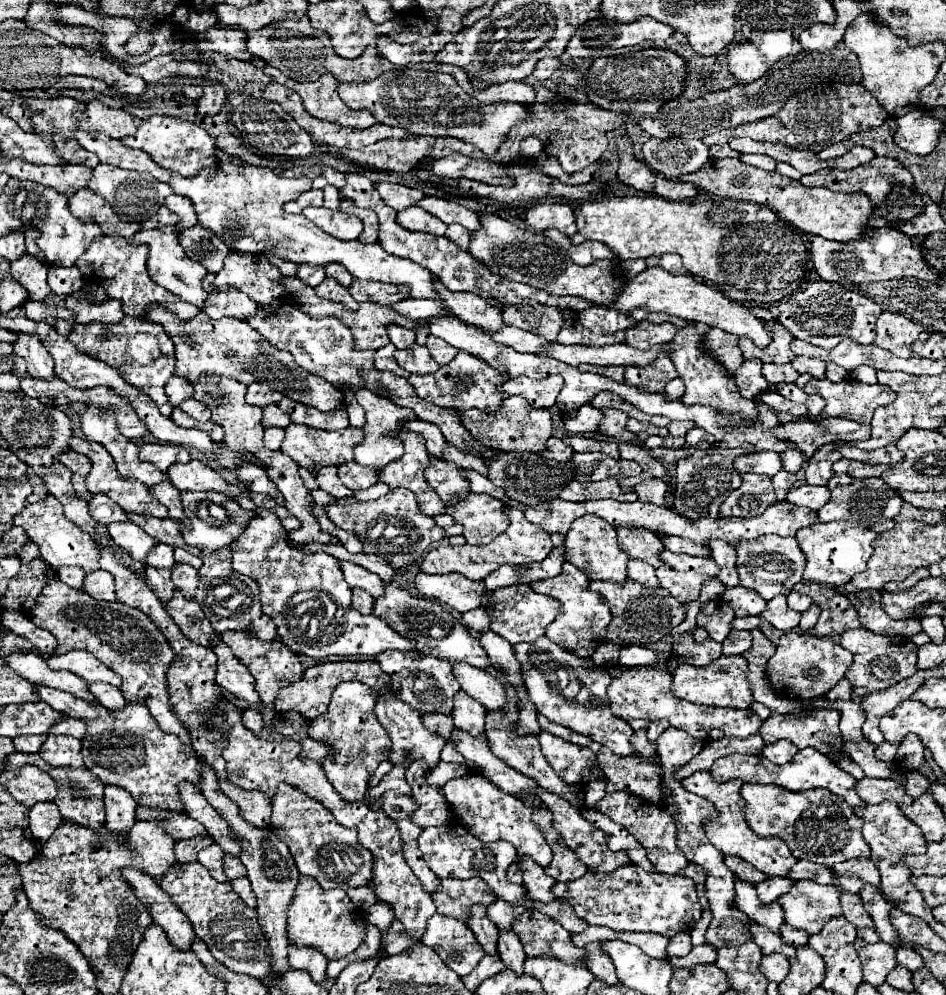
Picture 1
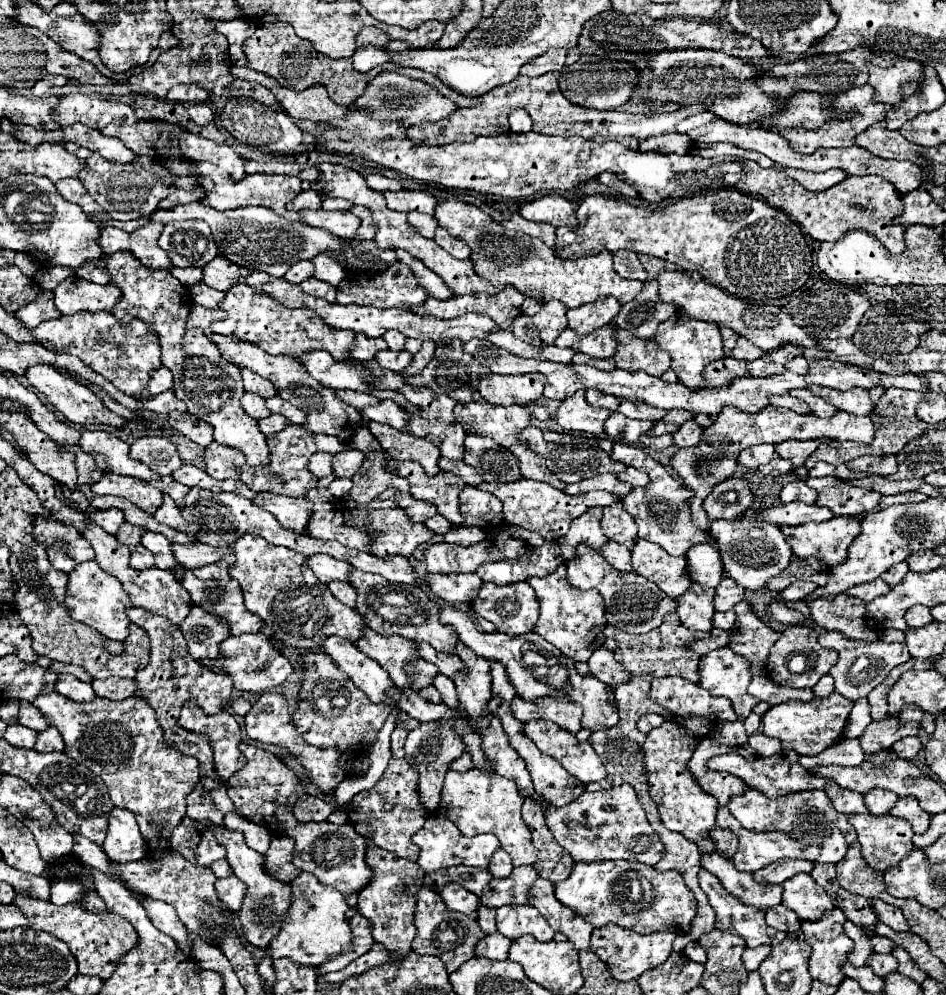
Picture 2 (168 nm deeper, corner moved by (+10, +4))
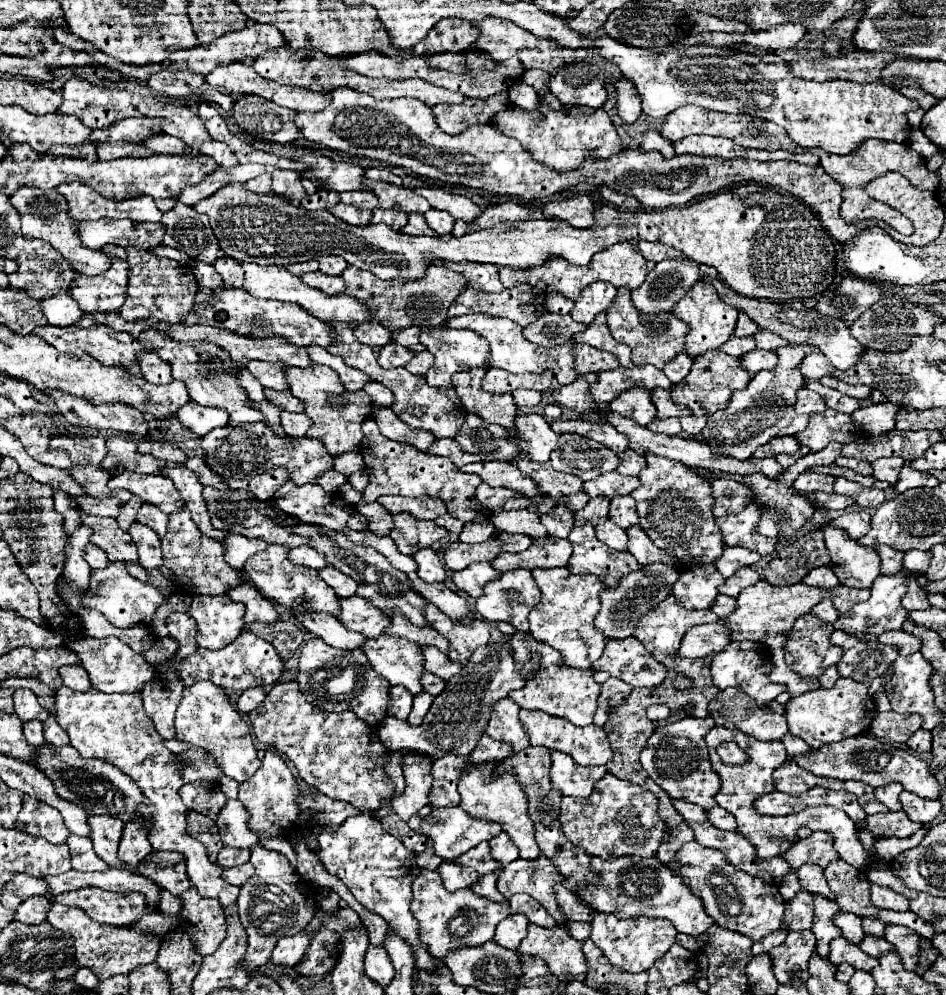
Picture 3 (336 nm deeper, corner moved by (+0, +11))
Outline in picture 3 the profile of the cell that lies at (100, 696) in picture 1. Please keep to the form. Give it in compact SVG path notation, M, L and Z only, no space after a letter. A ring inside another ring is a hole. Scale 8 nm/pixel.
M73 664L73 666L63 666L59 670L61 678L63 678L63 684L71 690L79 690L79 692L85 692L85 688L89 688L89 676L85 672L83 666L79 664Z

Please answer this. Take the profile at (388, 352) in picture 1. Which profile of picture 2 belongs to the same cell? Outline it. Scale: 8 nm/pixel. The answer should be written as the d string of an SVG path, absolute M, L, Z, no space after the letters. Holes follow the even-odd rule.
M357 335L357 345L353 347L351 357L357 361L371 361L371 359L375 359L377 351L381 351L381 349L387 349L387 343L381 337L371 339L367 335Z

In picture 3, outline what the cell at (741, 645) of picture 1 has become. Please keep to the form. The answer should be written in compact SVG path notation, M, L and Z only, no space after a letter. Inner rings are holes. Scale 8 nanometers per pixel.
M721 622L701 624L697 628L689 628L681 640L681 648L677 654L681 658L707 658L721 652L731 642L729 630Z

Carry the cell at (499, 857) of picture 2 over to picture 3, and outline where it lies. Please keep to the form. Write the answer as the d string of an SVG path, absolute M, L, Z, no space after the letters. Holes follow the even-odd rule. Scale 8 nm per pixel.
M501 832L501 834L495 836L493 840L489 840L489 846L491 846L491 856L493 856L499 864L503 864L503 866L519 858L517 846L511 842L511 838L509 838L505 832Z

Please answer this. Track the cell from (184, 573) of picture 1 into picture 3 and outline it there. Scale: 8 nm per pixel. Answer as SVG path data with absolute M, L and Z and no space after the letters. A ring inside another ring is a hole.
M143 504L137 512L137 522L147 524L149 528L153 528L159 536L163 536L167 532L167 516L153 504Z

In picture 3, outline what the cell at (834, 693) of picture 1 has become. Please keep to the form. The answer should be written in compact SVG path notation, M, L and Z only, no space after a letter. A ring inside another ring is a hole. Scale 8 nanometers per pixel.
M829 666L829 668L819 676L819 684L821 684L821 688L831 688L831 686L837 682L837 678L839 678L837 668L835 668L835 666Z

